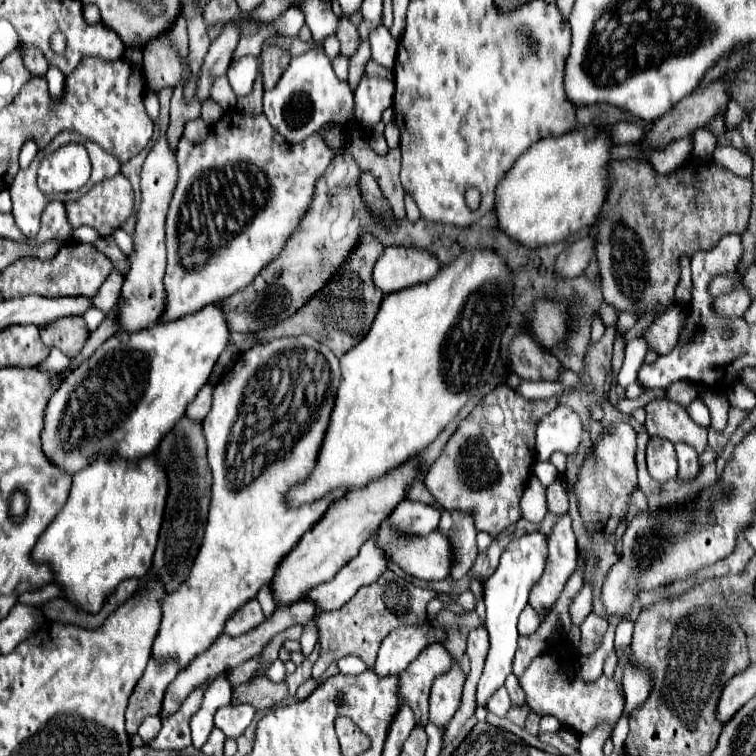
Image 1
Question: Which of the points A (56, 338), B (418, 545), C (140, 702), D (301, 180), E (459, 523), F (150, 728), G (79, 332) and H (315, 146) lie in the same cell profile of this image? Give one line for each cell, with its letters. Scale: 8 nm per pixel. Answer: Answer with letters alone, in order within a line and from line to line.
A G
B
C
D H
E
F

